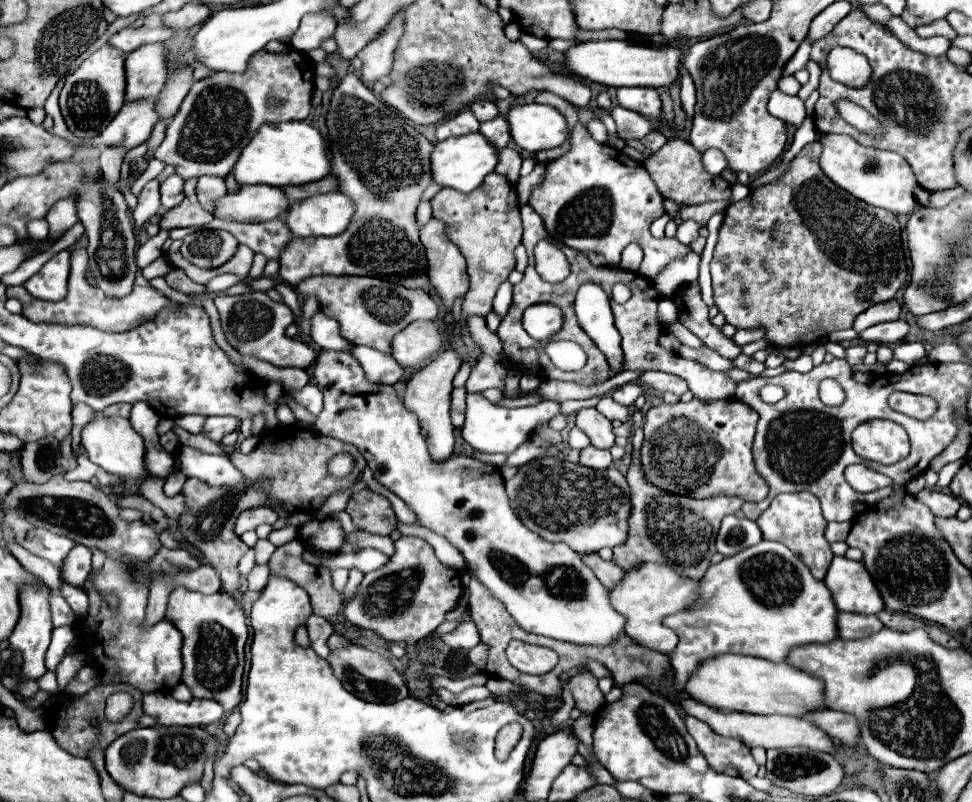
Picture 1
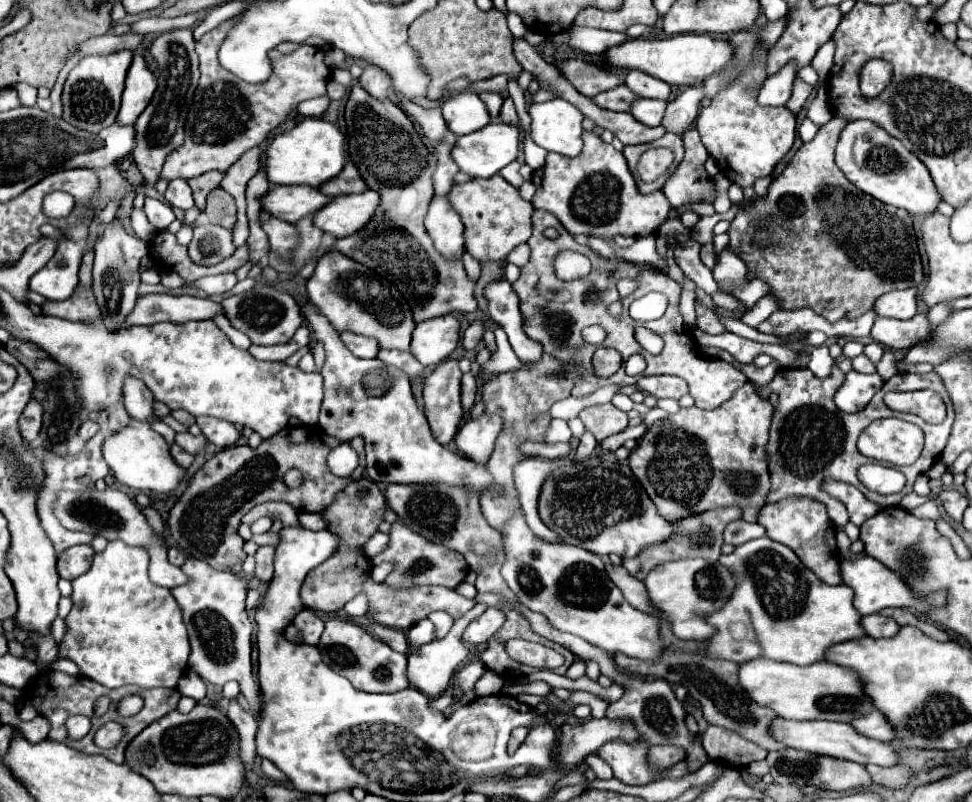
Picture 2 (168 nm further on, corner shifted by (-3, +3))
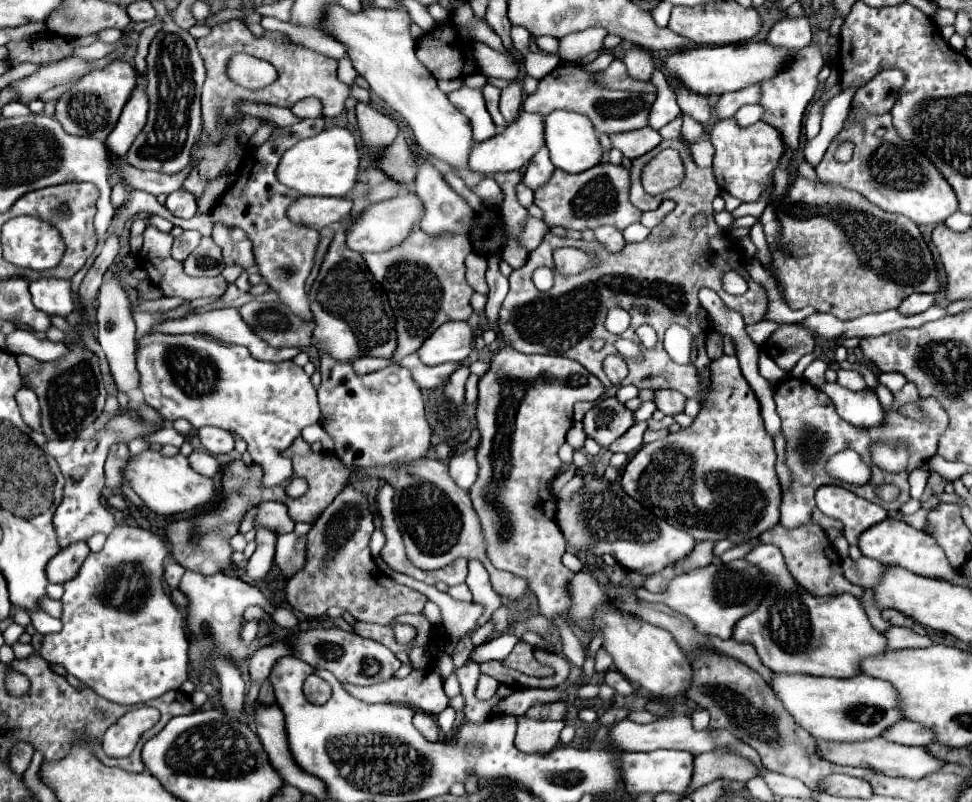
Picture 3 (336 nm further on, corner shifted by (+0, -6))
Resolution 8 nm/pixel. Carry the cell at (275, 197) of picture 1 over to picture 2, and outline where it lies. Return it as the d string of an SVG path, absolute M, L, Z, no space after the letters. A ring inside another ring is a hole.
M271 185L259 201L261 209L267 209L273 217L295 223L303 217L311 217L315 209L321 209L327 201L331 201L331 197L307 185Z

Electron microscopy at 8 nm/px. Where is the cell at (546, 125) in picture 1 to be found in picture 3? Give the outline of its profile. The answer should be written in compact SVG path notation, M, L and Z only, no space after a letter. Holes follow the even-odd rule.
M554 110L552 114L548 114L544 134L546 134L546 146L550 150L552 164L564 172L570 172L570 174L584 172L588 168L600 164L604 158L604 150L600 146L600 140L598 140L598 134L596 134L592 122L576 112Z

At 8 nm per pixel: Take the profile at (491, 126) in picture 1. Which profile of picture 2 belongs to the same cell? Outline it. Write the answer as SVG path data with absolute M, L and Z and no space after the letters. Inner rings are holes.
M505 99L503 107L501 107L501 121L507 123L507 125L517 125L519 123L519 117L515 113L515 107L513 107L511 99Z

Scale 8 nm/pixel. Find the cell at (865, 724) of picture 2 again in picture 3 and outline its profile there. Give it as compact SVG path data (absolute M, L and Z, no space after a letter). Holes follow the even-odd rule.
M910 720L898 722L890 730L886 730L884 738L908 746L928 746L924 742L936 742L936 736L926 726L920 726L918 722L910 722Z

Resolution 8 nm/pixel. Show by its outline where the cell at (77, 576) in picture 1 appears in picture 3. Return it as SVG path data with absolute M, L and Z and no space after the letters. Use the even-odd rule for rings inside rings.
M74 542L72 546L62 548L56 554L56 558L52 558L52 562L48 562L48 570L46 570L48 580L52 584L62 584L62 582L72 580L78 574L82 562L86 560L88 552L90 552L90 548L86 542Z

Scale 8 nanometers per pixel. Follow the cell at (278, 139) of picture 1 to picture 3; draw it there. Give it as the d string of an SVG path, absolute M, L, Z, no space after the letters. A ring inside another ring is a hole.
M328 128L312 138L300 140L284 152L278 166L278 180L304 196L348 196L358 182L360 148L348 128Z

